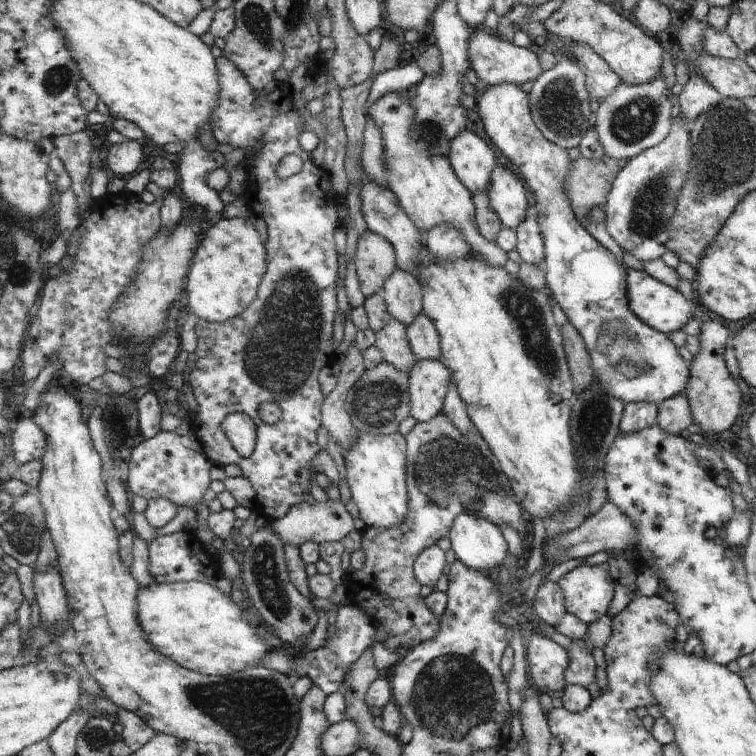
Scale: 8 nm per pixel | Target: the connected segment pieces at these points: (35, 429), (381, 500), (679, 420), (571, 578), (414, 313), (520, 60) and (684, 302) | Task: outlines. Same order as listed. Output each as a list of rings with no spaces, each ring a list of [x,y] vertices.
[[[16,419],[11,434],[12,450],[19,465],[41,460],[47,452],[47,434],[29,419]]]
[[[360,431],[359,442],[345,452],[348,484],[352,500],[359,510],[365,527],[399,528],[409,514],[408,445],[406,437],[397,432],[392,435],[371,435]]]
[[[684,394],[669,396],[663,402],[657,402],[656,406],[656,424],[668,434],[679,435],[681,430],[692,424],[690,410]]]
[[[581,565],[555,581],[563,592],[564,608],[583,624],[604,617],[613,598],[614,581],[605,565]]]
[[[397,269],[385,283],[382,297],[389,312],[406,326],[424,312],[424,288],[411,272]]]
[[[473,28],[473,30],[475,32],[473,32],[471,48],[469,48],[469,54],[472,56],[472,69],[489,86],[505,84],[505,82],[521,86],[525,82],[536,81],[544,73],[540,56],[535,52],[531,52],[525,47],[515,46],[489,29]]]
[[[626,270],[626,299],[629,310],[641,322],[666,335],[681,330],[681,326],[685,326],[685,322],[692,318],[693,304],[689,299],[683,297],[674,286],[661,283],[644,271]]]

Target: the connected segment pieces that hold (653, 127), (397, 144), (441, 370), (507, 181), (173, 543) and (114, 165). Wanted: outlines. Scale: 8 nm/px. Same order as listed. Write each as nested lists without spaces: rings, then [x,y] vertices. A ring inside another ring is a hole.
[[[660,74],[645,84],[625,84],[619,80],[613,91],[599,102],[595,114],[593,128],[603,154],[613,160],[625,160],[659,144],[670,127],[672,100],[670,89]]]
[[[411,90],[387,91],[383,98],[366,108],[368,118],[373,118],[383,133],[389,188],[398,196],[399,204],[423,234],[441,224],[453,224],[453,228],[465,234],[465,240],[473,248],[471,254],[481,257],[491,268],[503,268],[509,258],[500,244],[487,240],[477,228],[472,192],[457,176],[450,160],[439,155],[431,157],[428,146],[417,136],[416,125],[413,124],[413,120],[417,120],[417,106],[413,104],[412,94]]]
[[[443,359],[418,360],[409,372],[409,392],[412,397],[412,416],[419,422],[431,422],[437,414],[444,410],[445,397],[451,386],[452,372],[448,369]]]
[[[497,162],[487,192],[492,207],[507,228],[516,230],[531,213],[525,185],[515,172]]]
[[[184,530],[160,536],[149,543],[149,574],[157,584],[173,584],[174,582],[205,582],[212,584],[221,572],[219,557],[215,557],[205,545],[199,541],[194,530]]]
[[[125,140],[119,144],[111,145],[107,150],[108,167],[121,176],[131,176],[142,166],[143,147],[140,142]]]

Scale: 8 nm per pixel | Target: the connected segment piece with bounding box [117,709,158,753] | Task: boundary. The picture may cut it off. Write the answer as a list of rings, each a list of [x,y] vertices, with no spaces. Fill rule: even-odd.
[[[121,709],[117,712],[117,717],[123,728],[120,738],[129,745],[133,753],[142,746],[147,746],[158,733],[147,724],[146,720],[137,716],[133,711]]]

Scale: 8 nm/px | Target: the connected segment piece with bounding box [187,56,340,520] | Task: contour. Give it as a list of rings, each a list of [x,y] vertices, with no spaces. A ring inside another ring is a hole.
[[[220,56],[217,59],[217,72],[220,72],[220,83],[221,83],[221,102],[213,112],[213,118],[211,120],[211,127],[213,128],[213,134],[216,139],[223,144],[227,144],[233,147],[243,148],[247,156],[246,165],[248,168],[248,181],[245,185],[244,196],[246,197],[246,203],[249,209],[258,217],[261,217],[267,225],[268,238],[265,243],[268,252],[268,268],[265,272],[264,279],[261,280],[260,287],[258,288],[257,298],[253,300],[253,304],[236,319],[227,320],[227,322],[221,322],[219,324],[213,324],[207,320],[199,319],[195,326],[195,332],[197,336],[197,348],[195,352],[196,365],[194,370],[188,374],[188,384],[192,387],[194,398],[198,404],[198,410],[194,413],[194,416],[189,420],[191,423],[191,429],[194,437],[200,442],[203,447],[203,452],[208,456],[208,459],[212,461],[214,466],[225,467],[229,464],[235,464],[243,472],[243,476],[247,480],[251,480],[253,488],[257,491],[257,510],[268,516],[272,520],[283,518],[288,515],[288,512],[292,510],[293,506],[301,504],[305,500],[305,496],[311,492],[313,484],[315,484],[315,468],[313,468],[313,460],[315,456],[321,452],[319,448],[319,430],[321,430],[321,417],[322,417],[322,406],[325,396],[321,392],[321,382],[319,382],[319,374],[321,370],[325,368],[329,363],[333,362],[333,352],[335,352],[335,344],[333,344],[334,332],[335,332],[335,321],[337,320],[337,314],[340,311],[340,305],[338,304],[339,288],[337,283],[337,272],[339,272],[339,252],[337,252],[337,244],[335,244],[335,238],[333,238],[333,232],[337,228],[337,194],[333,187],[336,183],[333,182],[332,178],[319,178],[319,172],[305,172],[302,169],[299,173],[286,179],[279,178],[277,174],[277,166],[287,154],[296,154],[302,159],[304,163],[303,168],[309,168],[309,160],[311,160],[310,152],[303,150],[301,142],[299,142],[299,134],[305,130],[305,119],[301,116],[301,113],[295,109],[294,98],[290,92],[290,87],[285,83],[279,83],[273,80],[271,82],[273,90],[269,94],[265,92],[257,92],[253,90],[253,85],[249,84],[249,80],[243,76],[240,68],[237,68],[236,64],[233,64],[232,60],[227,60],[224,56]],[[267,402],[273,402],[273,404],[279,404],[283,414],[281,414],[281,420],[277,424],[265,424],[258,413],[258,408],[262,404]],[[243,413],[248,414],[257,425],[257,442],[255,452],[250,457],[244,457],[235,450],[235,447],[231,444],[231,440],[227,438],[225,430],[223,430],[223,420],[230,414]]]

